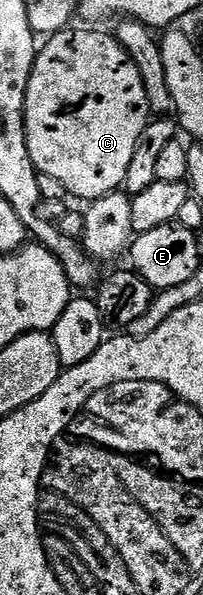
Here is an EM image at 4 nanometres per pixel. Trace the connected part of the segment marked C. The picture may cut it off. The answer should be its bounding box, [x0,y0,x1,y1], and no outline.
[26,30,152,202]

